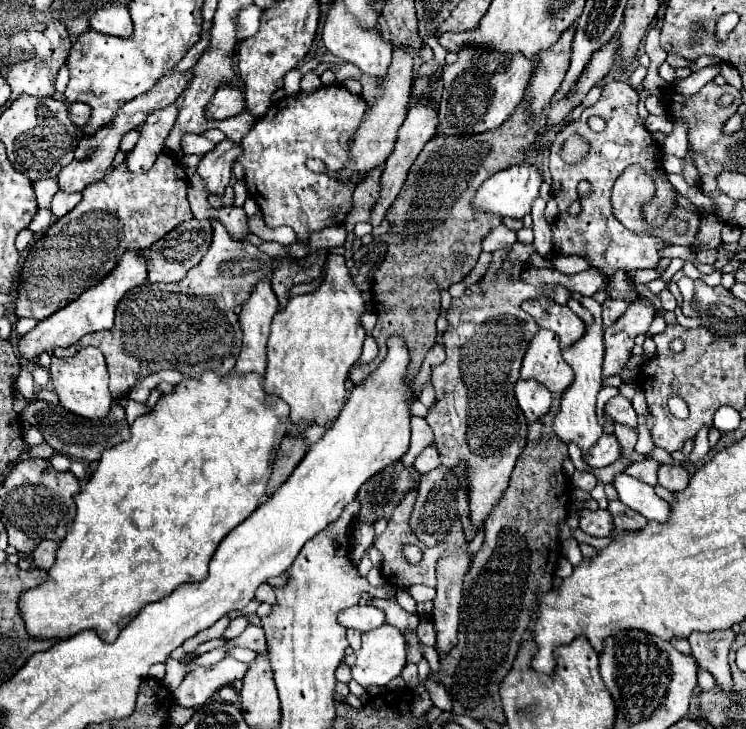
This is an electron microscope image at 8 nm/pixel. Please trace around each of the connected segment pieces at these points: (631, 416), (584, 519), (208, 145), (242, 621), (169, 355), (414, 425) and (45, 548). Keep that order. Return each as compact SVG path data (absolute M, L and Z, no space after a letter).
M622 394L614 396L612 400L608 400L606 404L606 412L614 418L614 422L624 424L628 428L636 428L638 426L638 414L632 408L632 402L628 398L624 398Z
M580 510L580 528L590 536L610 536L614 524L608 510Z
M186 134L186 138L182 138L182 150L184 150L184 154L206 154L206 152L210 152L210 150L214 150L214 142L212 140L208 140L208 138L204 138L204 136L188 136Z
M243 615L238 616L236 620L232 620L232 622L230 622L230 626L224 630L224 634L222 634L220 638L222 638L222 640L230 640L230 638L236 638L236 636L238 636L238 634L240 634L240 632L242 632L242 630L244 630L244 628L246 628L246 626L249 624L249 621L244 618Z
M212 220L214 224L214 240L210 250L206 252L206 262L218 262L218 266L194 266L190 274L178 284L144 284L134 290L130 290L118 304L116 308L116 326L110 330L86 334L80 338L76 344L68 348L58 348L54 350L56 356L74 356L78 350L84 346L96 346L102 350L110 374L110 392L112 398L118 400L124 396L140 378L146 378L154 372L160 372L164 368L178 370L190 378L200 378L202 370L212 370L218 376L226 376L234 370L236 358L240 354L242 346L242 330L236 318L236 308L248 300L252 294L254 286L272 274L274 270L274 258L268 256L266 252L260 252L256 246L246 244L246 242L236 242L230 238L226 228L218 222Z
M411 418L411 437L408 452L401 461L406 467L413 467L416 457L434 441L433 431L424 418Z
M42 540L34 552L32 552L32 564L40 570L48 570L52 564L54 564L54 558L56 558L56 548L58 548L58 542L50 542L50 540Z

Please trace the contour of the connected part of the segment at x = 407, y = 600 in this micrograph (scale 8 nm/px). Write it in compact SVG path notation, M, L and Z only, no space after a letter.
M398 590L396 602L406 610L406 612L416 612L416 602L412 600L412 596L406 590Z

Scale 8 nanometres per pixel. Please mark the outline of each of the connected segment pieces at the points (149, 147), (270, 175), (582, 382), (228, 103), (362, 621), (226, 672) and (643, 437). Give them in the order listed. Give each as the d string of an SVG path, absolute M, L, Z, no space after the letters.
M176 106L166 110L156 110L140 128L140 138L136 146L126 154L126 166L130 172L146 172L156 162L158 154L164 150L164 140L174 126L178 116Z
M342 84L320 88L314 94L298 92L282 102L274 102L240 142L242 154L238 162L244 166L248 194L260 206L266 226L290 226L298 234L298 242L286 248L292 258L304 258L308 254L306 238L310 232L344 224L352 208L356 180L342 184L324 172L310 172L306 160L318 158L328 170L338 172L348 162L350 142L364 112L364 98L350 94Z
M592 296L580 298L580 304L592 314L594 322L586 326L586 332L580 340L576 340L572 346L562 350L564 360L572 366L576 378L574 382L564 390L562 402L560 402L560 412L554 418L554 432L562 442L576 442L582 452L588 452L594 442L602 436L602 426L596 420L596 396L602 388L602 360L604 360L604 342L602 342L602 304L596 302Z
M222 84L218 86L216 94L212 96L212 102L208 104L208 118L210 120L226 120L232 116L238 116L246 110L244 94L238 86Z
M358 604L352 608L346 608L338 614L338 624L342 624L344 628L354 628L358 632L368 632L374 630L378 626L382 626L384 620L384 612L374 608L372 604Z
M226 656L222 662L210 666L210 668L196 668L186 678L182 684L174 690L174 700L180 706L186 708L200 708L204 706L222 686L232 684L234 680L242 680L244 674L248 672L248 664L238 662L230 656Z
M640 424L640 426L638 426L638 442L636 442L636 452L638 452L638 454L648 454L650 450L654 450L650 430L648 430L648 426L646 426L646 424Z

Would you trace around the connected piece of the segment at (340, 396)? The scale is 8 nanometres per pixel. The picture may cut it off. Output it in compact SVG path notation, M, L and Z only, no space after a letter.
M330 254L328 276L322 286L306 296L290 298L288 306L272 320L268 340L268 368L264 378L266 394L282 398L290 406L290 422L328 426L346 402L346 376L362 354L366 332L360 324L364 300L354 286L344 256Z

